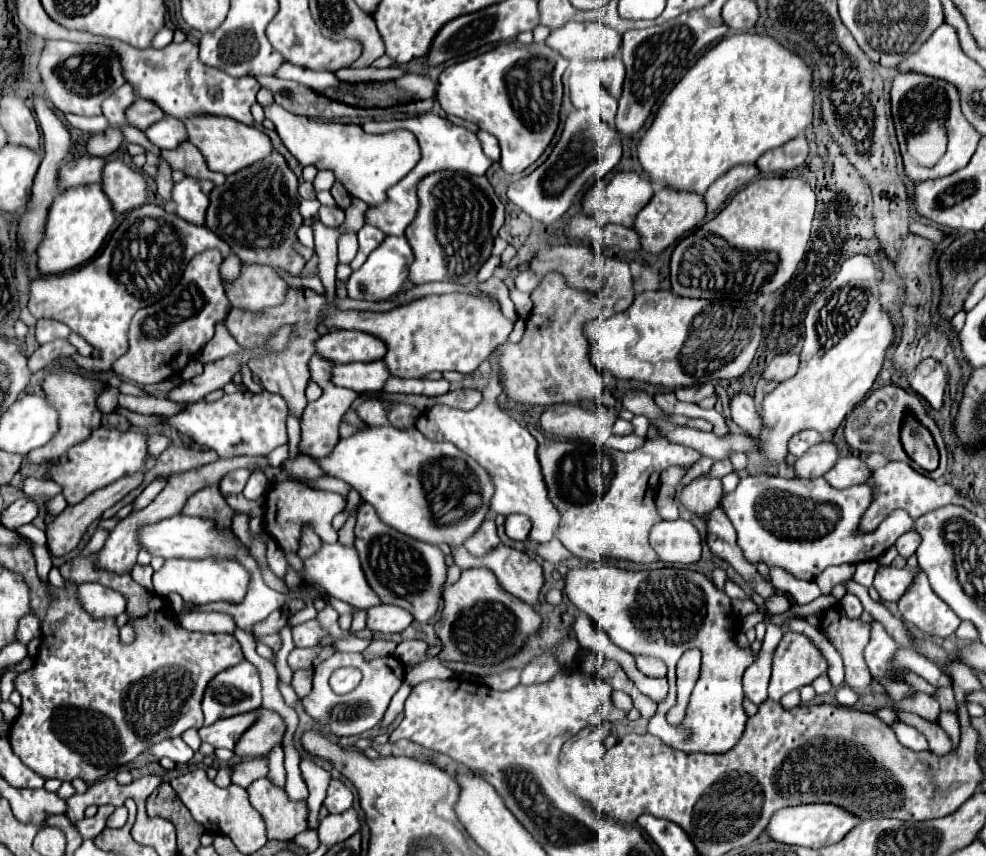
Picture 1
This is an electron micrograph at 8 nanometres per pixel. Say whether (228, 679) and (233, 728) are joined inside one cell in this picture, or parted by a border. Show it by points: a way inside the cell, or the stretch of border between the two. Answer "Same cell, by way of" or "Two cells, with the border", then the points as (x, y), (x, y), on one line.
Two cells, with the border (204, 726), (212, 726), (223, 718), (256, 711)

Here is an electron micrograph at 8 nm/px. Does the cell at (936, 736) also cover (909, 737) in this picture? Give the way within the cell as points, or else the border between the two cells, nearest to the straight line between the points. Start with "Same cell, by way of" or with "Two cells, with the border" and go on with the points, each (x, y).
Two cells, with the border (898, 721), (906, 722), (909, 723), (911, 726), (914, 726), (927, 739), (929, 751)

